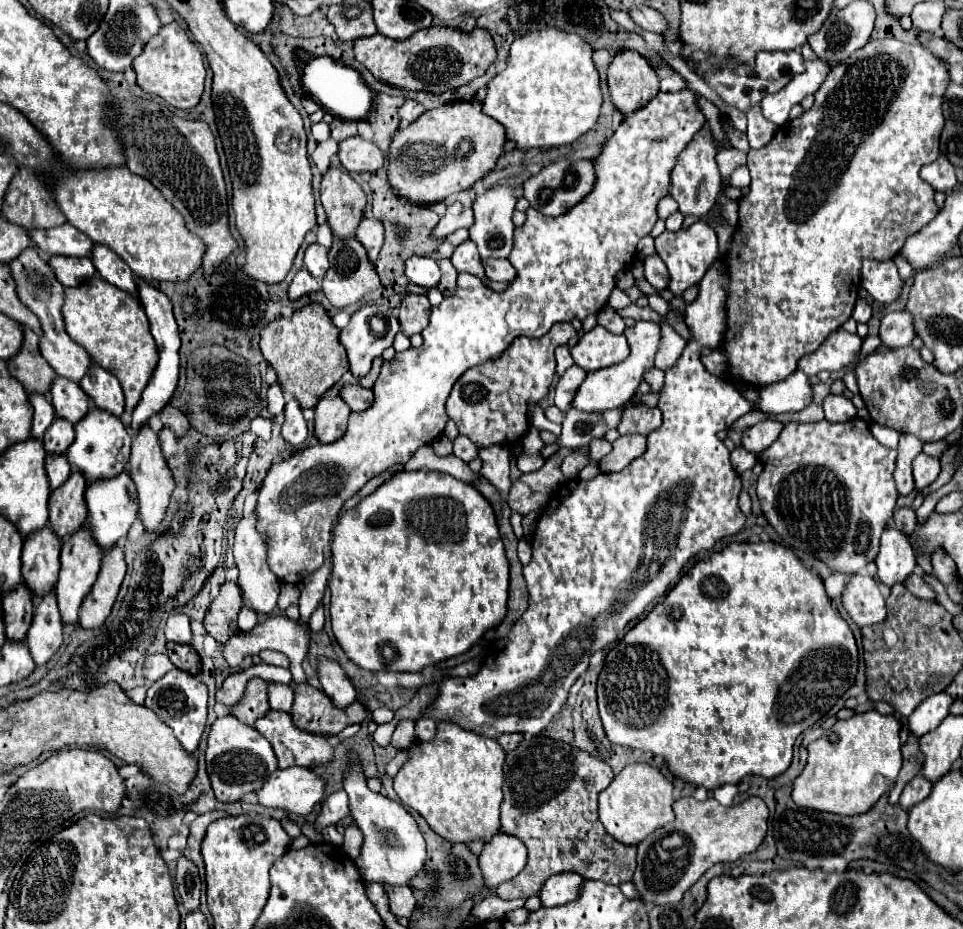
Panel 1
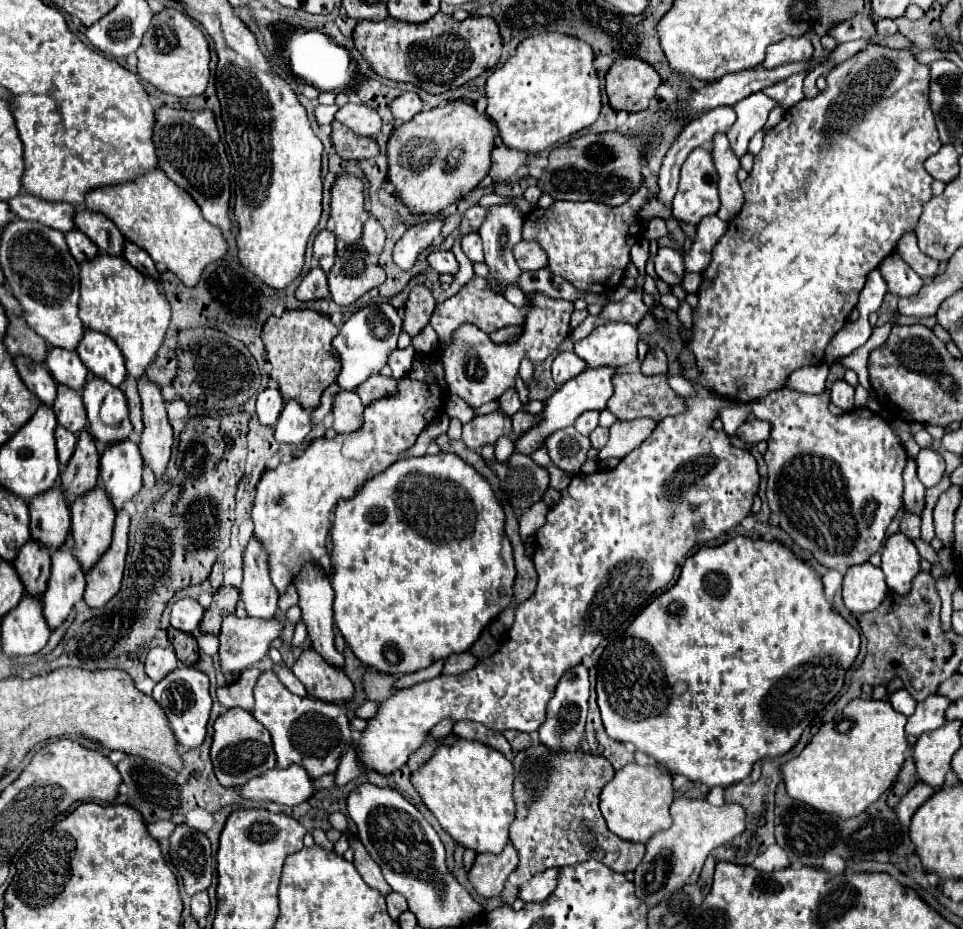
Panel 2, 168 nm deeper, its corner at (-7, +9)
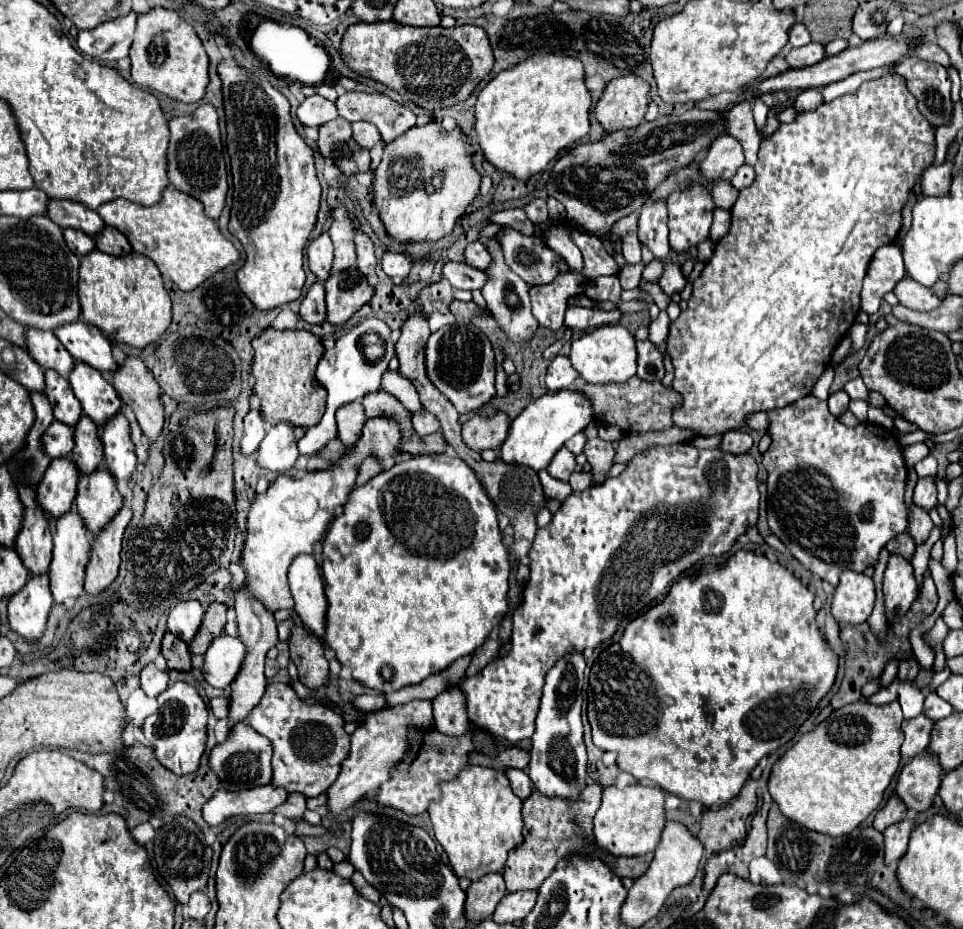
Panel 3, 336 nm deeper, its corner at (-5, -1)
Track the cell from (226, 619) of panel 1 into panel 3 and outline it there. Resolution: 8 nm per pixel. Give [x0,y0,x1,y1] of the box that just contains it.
[189,603,227,655]

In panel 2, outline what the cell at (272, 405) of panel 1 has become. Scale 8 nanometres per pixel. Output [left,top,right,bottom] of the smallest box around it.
[257,387,283,425]

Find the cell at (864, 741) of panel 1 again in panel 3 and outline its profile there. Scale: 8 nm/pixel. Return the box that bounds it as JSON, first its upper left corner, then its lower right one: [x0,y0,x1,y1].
[767,701,903,837]

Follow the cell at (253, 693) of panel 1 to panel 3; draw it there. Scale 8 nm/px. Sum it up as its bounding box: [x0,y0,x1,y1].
[211,697,229,719]

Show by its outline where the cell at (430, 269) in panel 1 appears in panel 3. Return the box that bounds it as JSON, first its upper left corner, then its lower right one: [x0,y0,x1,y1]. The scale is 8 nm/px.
[443,261,487,289]

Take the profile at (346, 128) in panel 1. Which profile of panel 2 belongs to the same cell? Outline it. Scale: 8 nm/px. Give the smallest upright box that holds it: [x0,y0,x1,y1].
[335,101,381,137]

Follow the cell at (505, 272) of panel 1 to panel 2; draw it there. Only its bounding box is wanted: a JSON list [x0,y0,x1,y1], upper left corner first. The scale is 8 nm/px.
[513,241,547,271]

